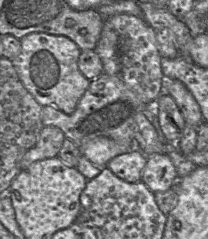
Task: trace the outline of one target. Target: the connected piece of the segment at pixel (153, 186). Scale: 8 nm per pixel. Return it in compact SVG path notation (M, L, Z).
M154 153L147 156L147 162L143 169L141 182L153 193L165 192L175 187L177 172L169 156Z

